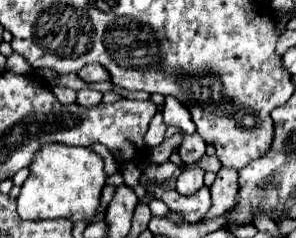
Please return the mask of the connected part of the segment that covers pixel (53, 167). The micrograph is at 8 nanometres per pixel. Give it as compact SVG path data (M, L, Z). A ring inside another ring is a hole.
M44 145L36 151L32 165L28 167L30 175L24 181L18 203L18 215L24 219L56 219L66 217L70 221L88 221L98 211L100 193L106 183L104 163L92 147L70 147L70 145Z

